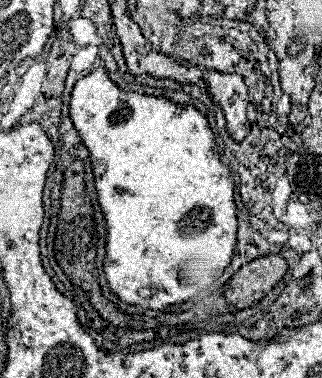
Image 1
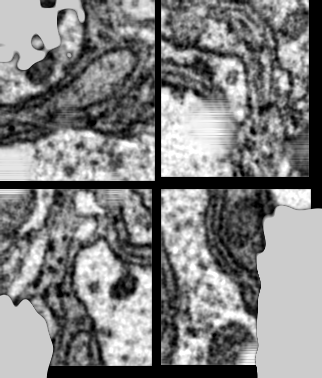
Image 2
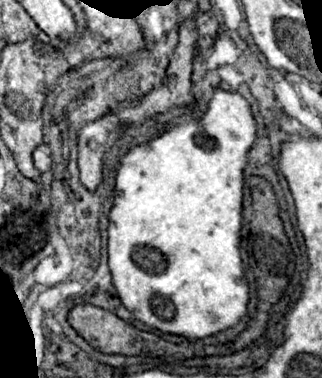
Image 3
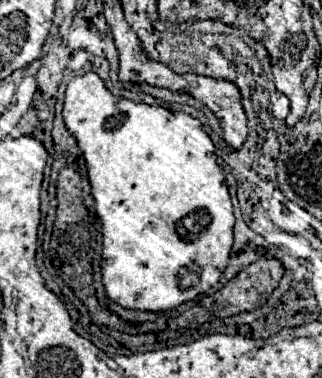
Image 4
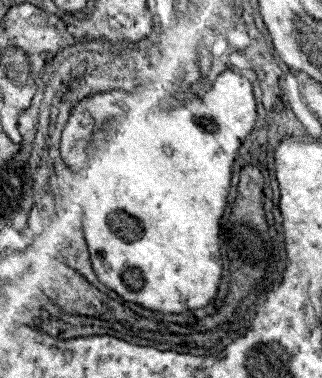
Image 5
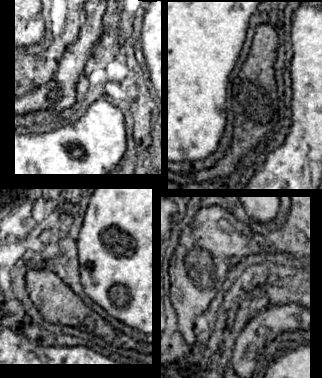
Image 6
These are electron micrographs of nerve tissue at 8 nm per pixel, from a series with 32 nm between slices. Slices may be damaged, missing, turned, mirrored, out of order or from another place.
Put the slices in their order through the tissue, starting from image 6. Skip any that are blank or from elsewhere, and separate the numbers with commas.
6, 5, 4, 3, 2, 1

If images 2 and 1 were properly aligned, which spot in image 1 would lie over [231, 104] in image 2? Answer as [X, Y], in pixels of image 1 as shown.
[230, 126]

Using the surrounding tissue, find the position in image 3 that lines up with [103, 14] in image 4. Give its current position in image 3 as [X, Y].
[199, 36]

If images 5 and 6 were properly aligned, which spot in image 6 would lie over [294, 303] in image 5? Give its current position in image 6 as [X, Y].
[292, 165]

